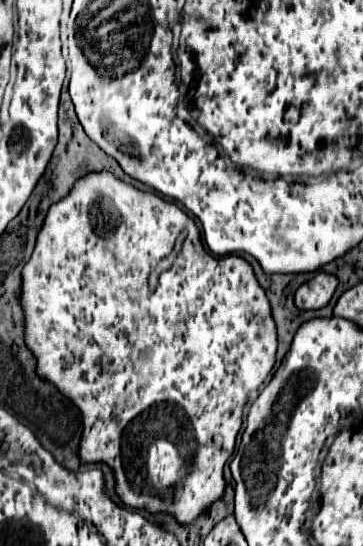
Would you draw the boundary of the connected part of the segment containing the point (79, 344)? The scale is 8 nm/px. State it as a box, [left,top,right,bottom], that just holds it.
[19,171,277,525]

